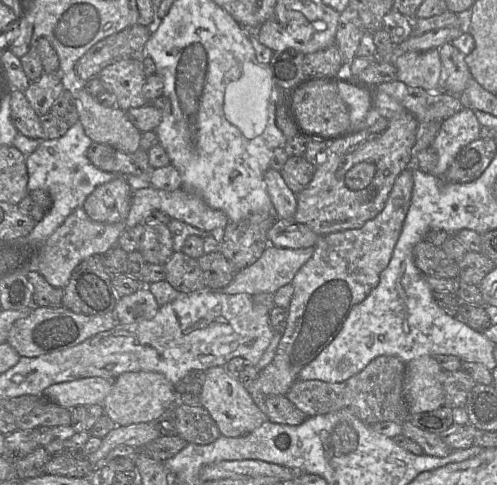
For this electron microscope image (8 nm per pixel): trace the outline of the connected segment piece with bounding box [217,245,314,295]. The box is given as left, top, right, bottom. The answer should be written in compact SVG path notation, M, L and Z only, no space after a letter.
M270 245L254 263L242 270L239 270L233 280L226 287L217 290L226 294L274 294L282 286L291 284L295 274L311 258L313 253L314 246L300 249L290 249Z

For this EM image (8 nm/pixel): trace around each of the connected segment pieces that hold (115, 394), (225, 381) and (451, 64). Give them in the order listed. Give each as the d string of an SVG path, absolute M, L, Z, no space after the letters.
M155 371L125 372L112 384L110 393L103 401L104 413L117 426L154 422L164 411L178 401L174 385L162 374Z
M211 367L205 371L205 381L199 396L200 404L216 421L221 435L240 437L254 431L267 420L249 392L238 378L229 374L226 367Z
M452 43L439 48L442 63L442 88L444 91L460 96L472 79L463 55Z

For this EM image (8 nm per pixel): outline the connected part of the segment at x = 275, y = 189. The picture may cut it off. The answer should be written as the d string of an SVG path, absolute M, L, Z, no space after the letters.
M270 167L264 174L264 181L277 218L293 220L297 208L297 194L287 186L281 172Z

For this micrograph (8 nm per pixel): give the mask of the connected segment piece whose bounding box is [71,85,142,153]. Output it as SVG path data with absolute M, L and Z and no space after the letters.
M71 85L77 101L79 121L92 142L106 144L125 153L140 148L142 133L131 123L127 112L102 106L82 85Z

